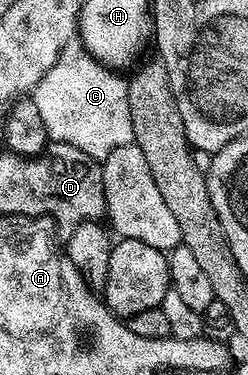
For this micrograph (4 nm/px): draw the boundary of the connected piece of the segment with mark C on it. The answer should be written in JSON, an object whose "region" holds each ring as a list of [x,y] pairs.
{"region":[[[79,39],[61,49],[54,65],[36,85],[34,100],[49,138],[61,145],[78,147],[95,161],[103,163],[118,147],[133,144],[127,80],[93,57]]]}

